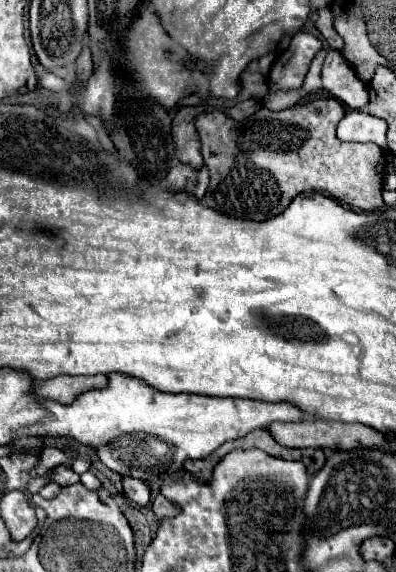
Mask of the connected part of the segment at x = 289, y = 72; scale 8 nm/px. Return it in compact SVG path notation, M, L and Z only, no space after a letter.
M295 33L287 51L283 51L273 71L269 73L269 87L271 89L295 89L303 85L303 79L309 71L309 65L317 51L321 49L321 41L309 33Z

